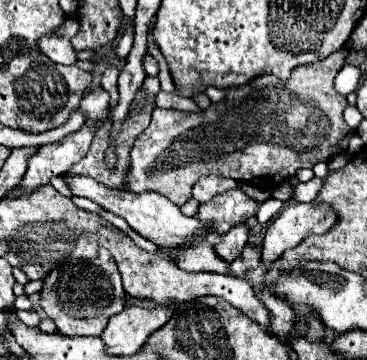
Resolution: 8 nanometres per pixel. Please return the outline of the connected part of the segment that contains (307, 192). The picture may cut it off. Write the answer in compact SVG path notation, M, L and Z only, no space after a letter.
M327 176L325 178L313 178L313 180L309 180L309 182L305 182L305 184L297 184L295 186L295 194L293 194L293 200L313 200L317 194L319 194L319 190L323 188L323 184L325 184L325 180L327 180Z

